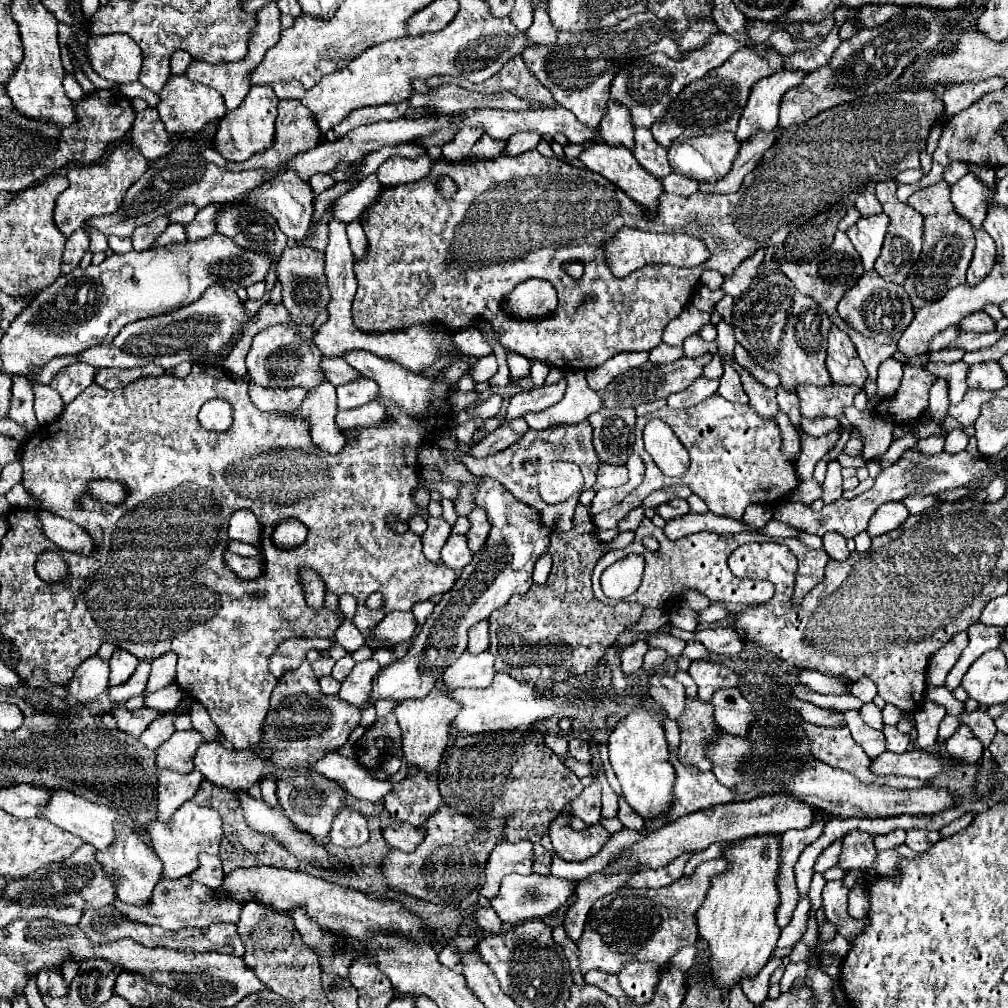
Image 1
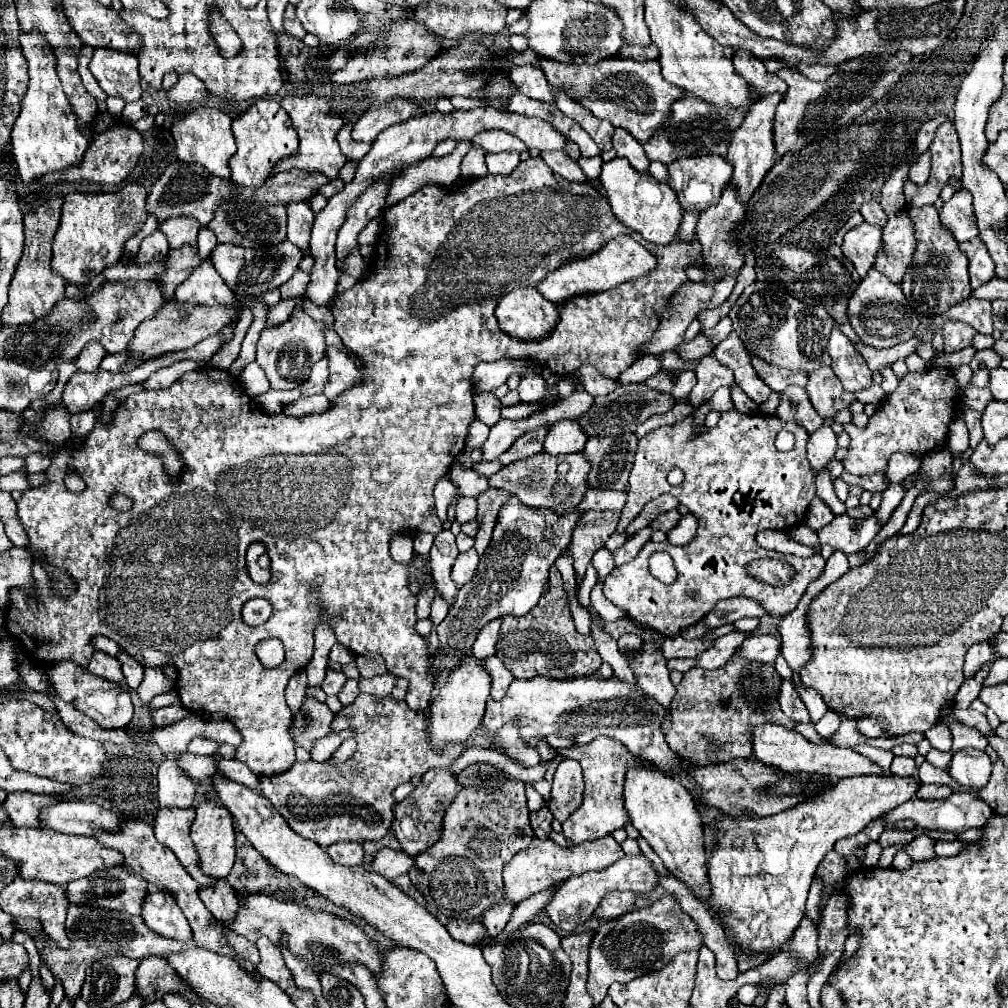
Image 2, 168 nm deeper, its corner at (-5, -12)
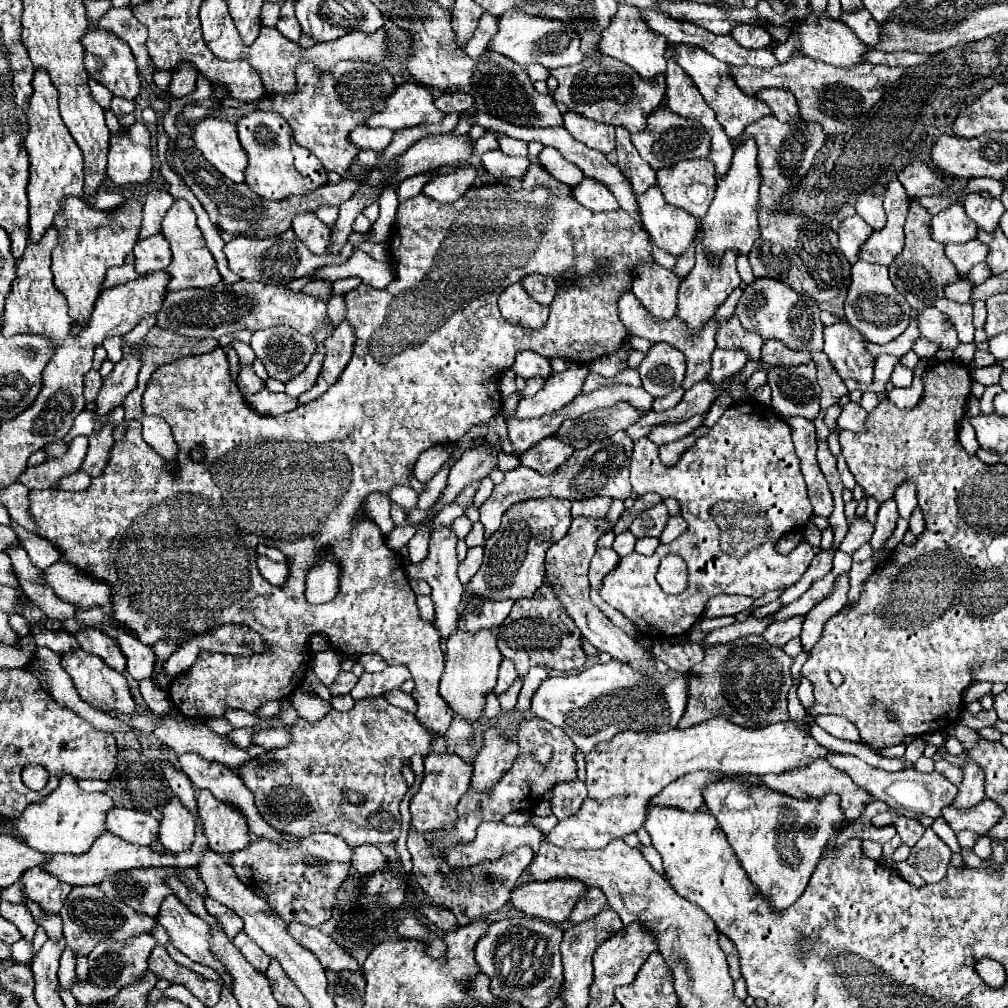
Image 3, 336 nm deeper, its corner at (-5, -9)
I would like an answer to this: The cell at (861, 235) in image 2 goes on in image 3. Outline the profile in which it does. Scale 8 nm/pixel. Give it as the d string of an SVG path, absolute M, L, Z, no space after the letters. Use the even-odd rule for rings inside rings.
M853 215L853 217L847 217L845 221L841 221L839 231L837 231L839 247L849 263L859 261L857 253L859 253L863 241L867 241L867 237L871 233L873 233L873 229L859 215Z

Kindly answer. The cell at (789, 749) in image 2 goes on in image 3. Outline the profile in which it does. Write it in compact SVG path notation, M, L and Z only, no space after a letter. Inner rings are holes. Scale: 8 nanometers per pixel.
M837 753L827 757L827 761L831 765L835 765L839 771L845 771L847 775L851 775L851 779L857 785L865 787L871 793L873 801L881 799L895 809L909 809L909 811L921 813L921 815L931 817L931 819L939 819L941 809L951 805L955 795L957 795L957 787L935 771L933 773L921 773L921 771L915 771L915 769L903 769L903 771L897 771L897 773L889 773L889 771L883 771L883 769L871 767L865 761L853 757L853 755L837 755Z

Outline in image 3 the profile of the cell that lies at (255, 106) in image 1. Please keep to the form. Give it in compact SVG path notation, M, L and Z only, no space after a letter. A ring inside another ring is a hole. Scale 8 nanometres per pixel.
M257 109L237 123L237 133L249 157L245 183L259 197L283 201L295 195L307 195L313 189L327 185L327 171L319 165L319 159L311 151L295 143L291 127L279 113Z

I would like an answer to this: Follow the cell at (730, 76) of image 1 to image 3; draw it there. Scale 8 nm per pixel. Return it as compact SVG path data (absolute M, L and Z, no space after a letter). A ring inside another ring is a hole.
M661 105L659 109L655 109L655 113L651 113L651 117L647 117L647 127L641 133L631 135L631 143L655 171L661 167L673 167L683 159L707 157L707 149L711 145L707 141L707 131L703 131L703 125L671 113L665 105Z

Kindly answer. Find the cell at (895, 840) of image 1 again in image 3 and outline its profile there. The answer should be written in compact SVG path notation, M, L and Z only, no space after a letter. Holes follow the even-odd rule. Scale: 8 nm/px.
M931 827L917 841L907 859L907 863L915 867L915 871L927 883L939 883L947 873L949 861L951 861L951 849L937 837L937 833Z

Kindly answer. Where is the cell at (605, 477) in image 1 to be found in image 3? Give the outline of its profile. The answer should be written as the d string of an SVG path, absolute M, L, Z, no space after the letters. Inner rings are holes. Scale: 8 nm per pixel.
M591 497L591 499L581 499L573 501L571 515L573 517L593 517L593 519L603 519L609 511L611 499L609 497Z

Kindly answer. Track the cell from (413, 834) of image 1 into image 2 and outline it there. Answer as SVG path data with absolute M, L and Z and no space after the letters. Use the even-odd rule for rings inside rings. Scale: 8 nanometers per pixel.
M381 848L375 854L373 868L381 876L387 876L387 880L393 880L401 874L407 874L415 864L415 858L405 854L403 850L391 850L391 848Z

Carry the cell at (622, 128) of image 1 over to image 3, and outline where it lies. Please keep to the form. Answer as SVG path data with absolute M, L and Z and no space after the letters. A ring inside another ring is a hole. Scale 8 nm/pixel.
M617 129L617 149L615 151L619 155L617 167L633 185L635 195L645 193L649 187L655 185L655 171L647 165L647 161L639 157L637 149L631 145L631 135L627 133L627 129Z

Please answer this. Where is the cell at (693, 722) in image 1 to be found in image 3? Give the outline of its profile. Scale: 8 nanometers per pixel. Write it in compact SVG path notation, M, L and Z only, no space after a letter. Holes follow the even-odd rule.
M747 635L747 637L739 637L739 641L707 647L705 659L699 665L695 665L695 669L691 669L687 675L689 703L687 703L687 709L679 723L701 723L711 717L719 717L719 715L729 717L731 715L733 723L739 723L739 725L751 727L751 729L759 729L769 723L787 721L789 719L787 691L793 683L791 663L793 663L793 657L789 657L781 647L769 645L761 635Z

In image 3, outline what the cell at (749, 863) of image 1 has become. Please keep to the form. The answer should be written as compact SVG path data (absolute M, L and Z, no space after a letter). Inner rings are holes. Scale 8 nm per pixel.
M729 777L707 785L703 789L703 803L723 827L727 841L733 847L743 869L747 871L751 883L757 885L759 893L767 895L773 907L779 911L791 907L803 895L827 841L835 835L835 825L845 819L839 805L839 797L835 795L827 795L823 799L791 799L789 795L773 791L765 785L749 785Z

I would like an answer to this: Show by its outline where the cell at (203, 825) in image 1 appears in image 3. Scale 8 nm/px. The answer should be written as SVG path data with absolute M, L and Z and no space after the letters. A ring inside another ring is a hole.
M199 791L197 803L211 851L227 855L245 849L251 843L247 819L235 805L223 803L207 791Z

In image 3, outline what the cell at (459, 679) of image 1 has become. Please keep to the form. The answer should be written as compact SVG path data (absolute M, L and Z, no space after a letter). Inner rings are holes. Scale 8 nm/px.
M503 661L503 665L499 667L499 681L497 681L497 687L495 687L495 693L499 695L499 693L505 693L511 685L513 685L513 681L517 679L517 671L515 671L515 667L513 667L513 661Z

